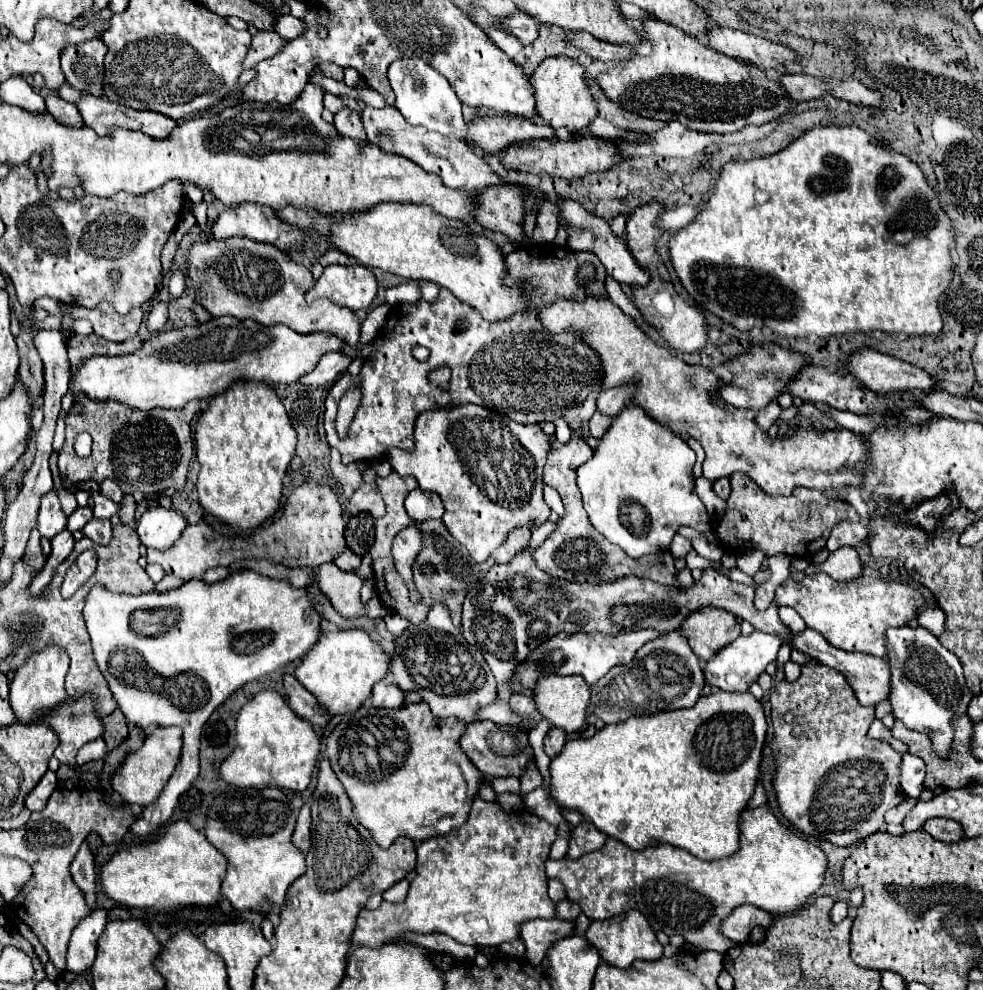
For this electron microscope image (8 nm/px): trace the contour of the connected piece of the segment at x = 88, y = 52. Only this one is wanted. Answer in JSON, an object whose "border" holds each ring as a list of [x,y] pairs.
{"border":[[[100,38],[70,46],[62,52],[62,72],[66,82],[78,92],[104,96],[104,56],[108,48]]]}

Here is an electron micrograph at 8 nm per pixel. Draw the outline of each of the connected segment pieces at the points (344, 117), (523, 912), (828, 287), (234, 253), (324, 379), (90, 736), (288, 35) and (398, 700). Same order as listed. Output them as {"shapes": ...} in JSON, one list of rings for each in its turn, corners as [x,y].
{"shapes":[[[[349,108],[340,110],[336,116],[334,116],[334,126],[338,130],[340,136],[346,136],[346,138],[352,138],[358,146],[366,144],[366,132],[364,132],[364,126],[362,126],[362,120],[357,111]]],[[[474,798],[472,802],[472,810],[470,810],[470,816],[466,820],[466,824],[462,824],[460,828],[452,830],[450,834],[442,834],[442,836],[434,836],[434,838],[428,838],[424,840],[420,846],[418,846],[418,866],[416,866],[416,876],[414,880],[410,882],[410,888],[408,888],[408,894],[406,894],[406,900],[404,902],[382,902],[378,910],[362,910],[360,916],[358,916],[358,926],[356,926],[356,932],[352,936],[352,942],[358,942],[358,944],[366,944],[366,946],[382,946],[394,938],[400,938],[402,932],[410,930],[410,932],[422,932],[422,934],[432,934],[432,932],[442,932],[442,934],[448,934],[450,938],[454,938],[456,942],[460,944],[470,944],[470,946],[500,946],[504,942],[512,942],[520,936],[520,926],[532,918],[554,918],[556,916],[556,902],[550,900],[548,896],[548,886],[546,886],[546,872],[544,872],[544,860],[548,858],[548,852],[550,852],[550,844],[556,840],[556,834],[558,834],[558,828],[554,824],[548,824],[544,818],[538,818],[536,814],[528,812],[528,810],[520,810],[520,812],[504,812],[496,802],[484,802],[482,798]]],[[[820,126],[808,130],[804,136],[790,142],[784,150],[754,158],[748,162],[728,162],[722,166],[716,186],[696,214],[696,218],[676,232],[668,240],[668,252],[672,266],[680,278],[682,288],[694,298],[696,306],[712,312],[722,322],[732,324],[740,332],[748,332],[754,326],[770,328],[780,336],[834,336],[844,332],[872,332],[882,330],[888,334],[938,334],[942,330],[942,316],[938,312],[938,298],[952,280],[950,244],[954,242],[954,226],[942,212],[936,192],[926,184],[920,168],[906,156],[880,146],[870,134],[858,126]]],[[[240,236],[220,242],[198,242],[190,248],[186,274],[192,284],[190,288],[196,294],[198,290],[206,292],[202,306],[214,318],[228,314],[234,318],[252,318],[262,326],[286,324],[300,334],[329,332],[352,348],[357,347],[361,323],[356,314],[350,308],[330,304],[330,300],[314,300],[314,304],[306,304],[306,292],[314,286],[310,270],[292,262],[282,250],[272,248],[270,244]]],[[[326,352],[316,368],[308,374],[304,374],[298,382],[304,386],[324,386],[334,380],[338,380],[350,366],[350,358],[346,358],[340,352]]],[[[68,700],[52,710],[48,716],[44,716],[42,722],[60,736],[60,744],[54,756],[66,766],[76,766],[76,752],[84,744],[102,736],[104,728],[100,720],[100,716],[94,716],[90,700],[74,700],[74,704],[70,704]]],[[[280,14],[274,22],[274,32],[278,32],[284,40],[292,40],[294,36],[302,34],[304,26],[302,26],[302,20],[300,18],[294,18],[290,14]]],[[[380,680],[372,690],[372,704],[376,708],[402,708],[406,704],[406,692],[392,682]]]]}

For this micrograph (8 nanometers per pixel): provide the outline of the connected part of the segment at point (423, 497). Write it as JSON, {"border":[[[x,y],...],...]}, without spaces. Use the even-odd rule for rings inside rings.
{"border":[[[416,488],[406,498],[406,512],[412,520],[422,522],[430,518],[440,518],[444,514],[444,506],[436,494]]]}

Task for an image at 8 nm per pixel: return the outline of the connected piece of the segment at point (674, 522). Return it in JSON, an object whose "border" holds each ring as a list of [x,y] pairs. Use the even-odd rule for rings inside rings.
{"border":[[[626,406],[624,412],[614,418],[600,444],[594,448],[592,460],[578,468],[578,488],[582,492],[584,508],[592,526],[632,558],[668,550],[680,526],[692,526],[700,532],[710,530],[710,516],[706,506],[694,490],[694,462],[694,450],[680,436],[672,434],[670,428],[656,424],[642,408]]]}

